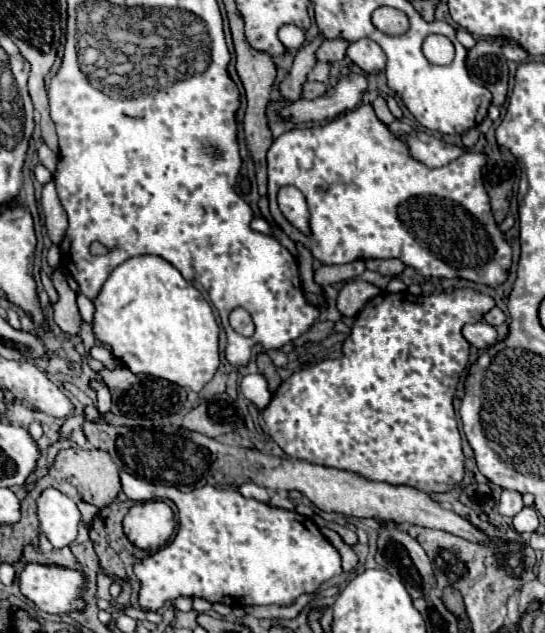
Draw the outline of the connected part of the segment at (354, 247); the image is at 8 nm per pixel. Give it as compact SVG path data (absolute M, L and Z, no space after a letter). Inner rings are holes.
M359 106L357 110L353 112L347 112L343 116L339 116L337 120L331 120L329 124L325 126L315 126L315 128L293 128L293 130L287 130L285 134L281 134L273 146L269 148L267 152L267 162L269 162L269 210L271 210L271 216L273 220L281 226L281 230L293 240L293 242L301 242L311 254L315 260L319 260L321 264L347 264L347 262L355 262L355 260L369 260L369 258L397 258L401 262L405 262L407 266L415 268L419 274L423 276L437 276L437 278L465 278L465 280L471 280L471 282L481 282L481 284L487 284L487 286L499 286L507 274L509 274L509 268L511 268L511 246L503 240L503 234L499 230L499 226L495 224L493 220L493 214L491 214L491 206L489 206L489 196L483 188L483 182L481 182L481 168L485 166L487 158L483 154L475 154L475 152L467 152L467 154L461 154L457 160L449 162L447 166L441 166L441 168L427 168L423 166L421 162L413 160L407 152L407 146L395 138L387 126L375 116L373 112L373 106ZM281 186L295 186L303 192L303 196L307 198L307 206L309 206L309 212L311 212L311 236L303 236L297 228L293 228L287 220L283 220L283 214L279 212L279 206L277 206L277 192Z

